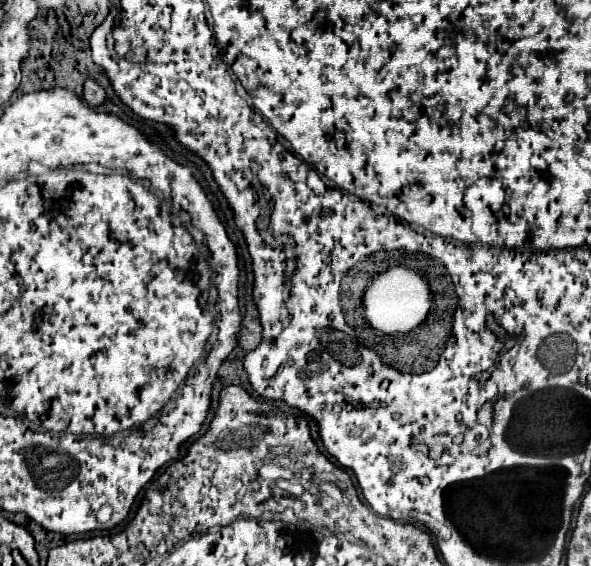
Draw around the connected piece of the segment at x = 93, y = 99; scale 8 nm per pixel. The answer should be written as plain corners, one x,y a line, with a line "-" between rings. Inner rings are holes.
87,79
83,99
89,103
89,107
99,107
105,101
105,89
95,79

